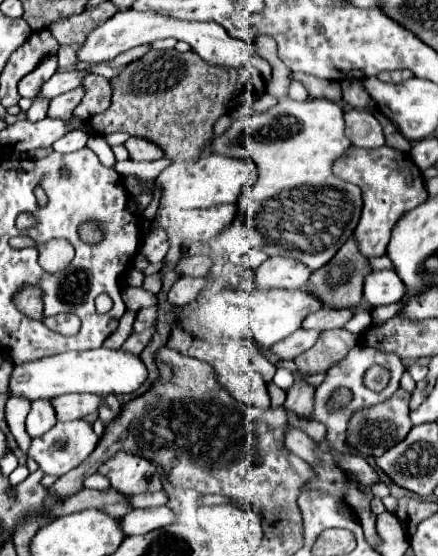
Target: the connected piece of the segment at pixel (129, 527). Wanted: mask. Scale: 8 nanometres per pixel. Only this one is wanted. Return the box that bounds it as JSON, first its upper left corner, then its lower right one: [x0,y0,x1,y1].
[121,507,175,535]

